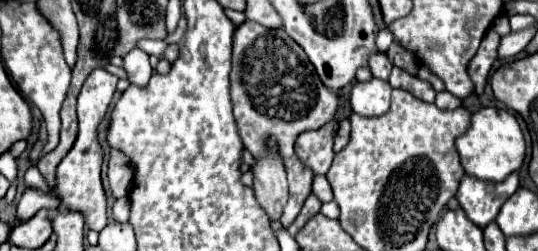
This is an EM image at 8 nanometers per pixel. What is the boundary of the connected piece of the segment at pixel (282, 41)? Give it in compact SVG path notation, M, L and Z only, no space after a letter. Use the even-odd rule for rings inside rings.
M246 20L234 30L230 96L240 138L252 156L264 156L270 152L266 144L270 136L274 136L278 142L278 154L284 162L290 184L290 198L280 222L284 228L288 228L312 192L314 180L312 170L296 158L294 140L300 132L320 128L334 116L336 94L332 94L320 82L304 50L300 50L300 46L296 46L296 42L292 42L282 28L266 28L258 22Z

